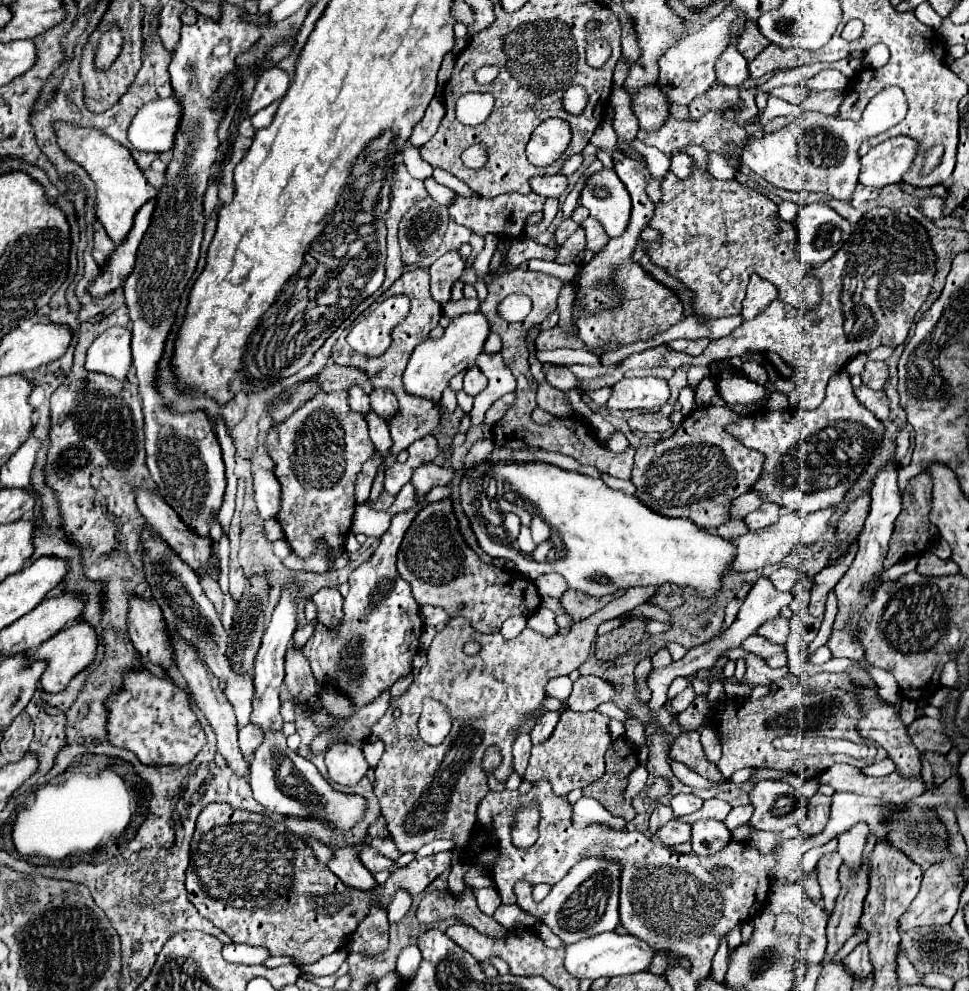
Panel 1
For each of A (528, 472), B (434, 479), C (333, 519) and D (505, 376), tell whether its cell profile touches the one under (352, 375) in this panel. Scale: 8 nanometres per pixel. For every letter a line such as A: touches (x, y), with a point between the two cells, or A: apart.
A: apart
B: apart
C: touches (334, 391)
D: apart

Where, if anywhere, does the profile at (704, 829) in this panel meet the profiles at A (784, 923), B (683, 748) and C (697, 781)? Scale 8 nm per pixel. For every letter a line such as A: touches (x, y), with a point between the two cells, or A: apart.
A: apart
B: apart
C: apart

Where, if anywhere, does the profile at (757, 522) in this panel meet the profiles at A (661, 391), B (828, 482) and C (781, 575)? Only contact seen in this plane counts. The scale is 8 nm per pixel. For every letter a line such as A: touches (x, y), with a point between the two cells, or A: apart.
A: apart
B: touches (774, 503)
C: apart

